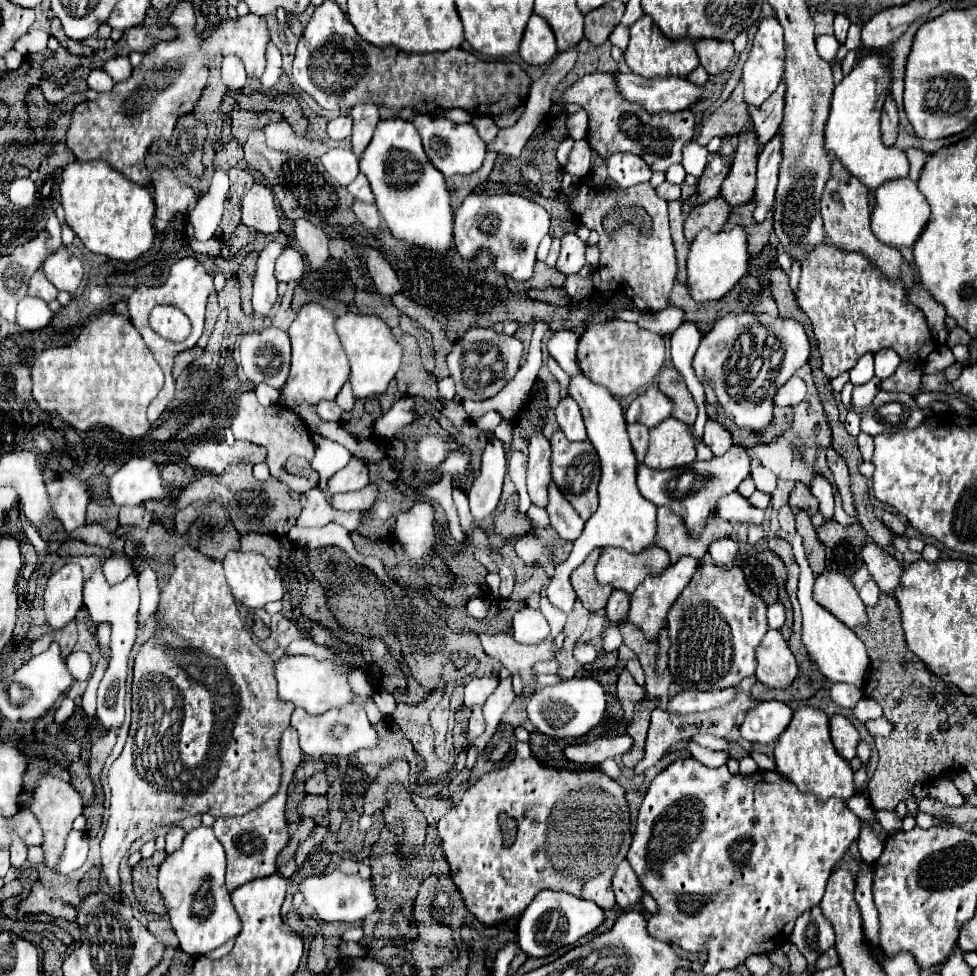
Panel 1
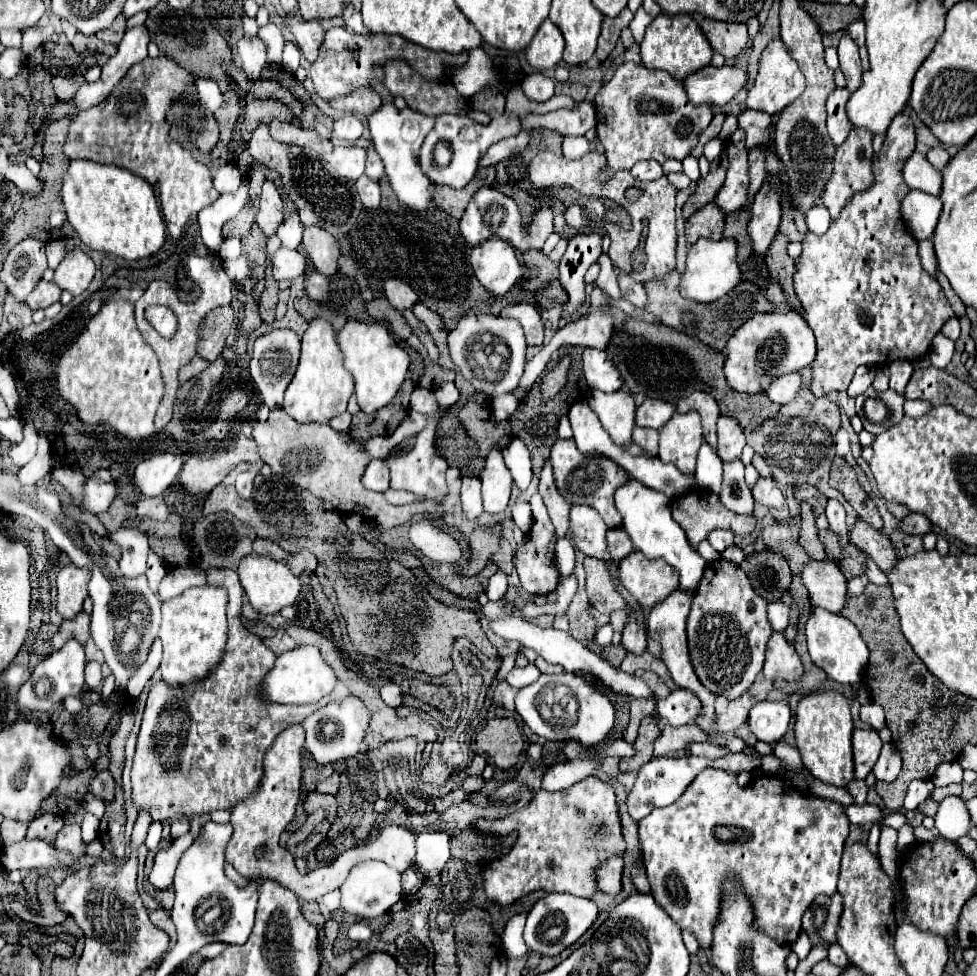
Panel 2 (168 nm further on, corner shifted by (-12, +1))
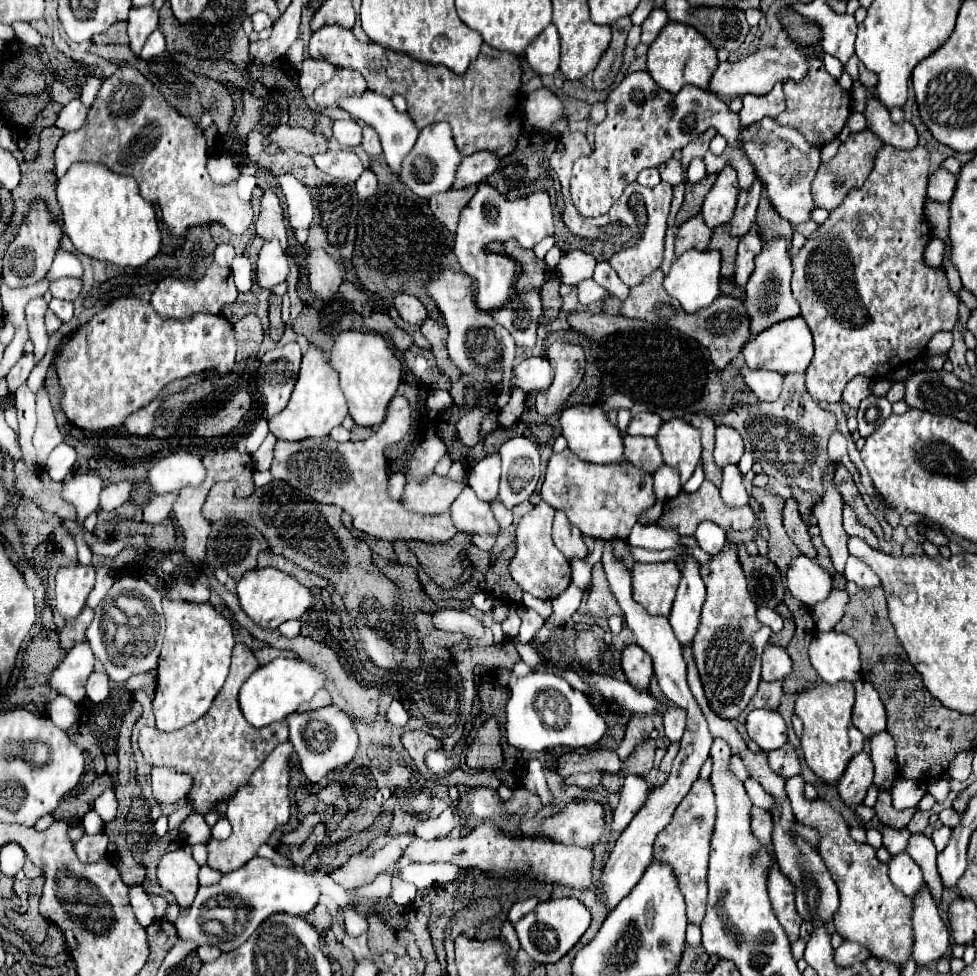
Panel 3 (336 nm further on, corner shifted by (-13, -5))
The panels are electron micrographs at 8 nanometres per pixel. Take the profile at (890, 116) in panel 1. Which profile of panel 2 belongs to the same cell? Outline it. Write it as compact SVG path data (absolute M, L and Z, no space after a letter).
M900 113L894 117L894 121L890 123L888 127L888 133L886 133L886 139L882 143L882 149L874 155L872 159L872 171L874 171L874 185L870 189L866 189L864 193L856 193L848 203L846 207L842 209L840 217L832 219L830 223L830 229L816 237L806 237L802 239L802 255L796 259L796 273L794 273L794 289L796 289L796 295L802 303L802 315L804 319L808 321L808 325L814 329L814 335L816 335L816 343L818 343L818 353L816 353L816 359L812 361L812 383L810 383L810 391L816 395L816 397L822 397L826 395L828 391L836 389L836 391L846 391L846 387L850 385L850 379L854 375L854 369L860 367L860 365L868 365L868 367L874 367L874 365L890 365L892 361L898 361L898 359L906 359L906 361L916 361L920 357L924 357L928 351L930 351L930 345L932 345L932 339L934 335L942 329L942 325L954 317L956 313L952 311L942 287L938 285L938 281L934 277L930 277L930 273L924 271L924 267L920 265L920 257L918 257L918 241L908 233L904 221L902 221L902 213L900 213L900 203L902 199L910 193L910 187L904 185L904 179L902 179L902 167L904 163L908 161L908 157L914 153L914 147L916 147L916 139L914 139L914 125L912 125L912 119L906 115L906 113Z

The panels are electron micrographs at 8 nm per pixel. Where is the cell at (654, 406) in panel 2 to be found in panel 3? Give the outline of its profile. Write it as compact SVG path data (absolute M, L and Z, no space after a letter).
M639 413L631 419L627 433L629 435L657 435L663 419L657 413Z

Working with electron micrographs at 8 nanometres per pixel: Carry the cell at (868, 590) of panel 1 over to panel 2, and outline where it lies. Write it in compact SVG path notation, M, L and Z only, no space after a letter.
M868 559L866 561L866 569L864 569L864 575L868 577L868 581L870 583L874 583L874 585L886 585L888 583L888 579L886 579L886 575L872 563L872 559Z

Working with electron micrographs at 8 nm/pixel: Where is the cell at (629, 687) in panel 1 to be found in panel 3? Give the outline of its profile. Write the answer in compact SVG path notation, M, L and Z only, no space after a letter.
M641 715L631 717L631 721L627 723L625 737L623 737L621 745L617 747L617 755L621 759L627 759L631 755L631 751L635 749L635 745L639 745L645 737L649 737L651 731L653 731L653 721L643 721Z

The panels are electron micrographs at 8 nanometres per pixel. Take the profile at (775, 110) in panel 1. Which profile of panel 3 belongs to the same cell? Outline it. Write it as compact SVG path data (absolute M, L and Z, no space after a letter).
M755 177L753 185L739 193L735 215L731 219L731 235L741 237L751 229L751 225L755 223L755 211L759 205L759 197L761 197L761 181L759 177Z

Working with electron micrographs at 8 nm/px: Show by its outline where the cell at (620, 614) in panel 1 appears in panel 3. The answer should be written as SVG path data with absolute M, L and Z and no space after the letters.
M627 645L621 653L621 667L627 675L627 681L637 689L647 689L653 675L653 661L639 645Z

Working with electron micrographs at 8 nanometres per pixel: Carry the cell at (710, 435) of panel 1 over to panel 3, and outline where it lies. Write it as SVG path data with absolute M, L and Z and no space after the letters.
M717 425L717 435L715 435L715 461L719 467L725 467L729 463L739 463L743 455L743 439L737 435L735 429L727 425Z

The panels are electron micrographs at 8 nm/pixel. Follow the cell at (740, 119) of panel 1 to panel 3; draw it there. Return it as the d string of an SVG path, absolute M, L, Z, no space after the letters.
M707 129L703 135L699 135L695 141L691 141L691 143L683 149L683 159L681 159L683 167L687 167L695 157L705 157L707 145L709 145L709 141L711 141L715 135L717 135L715 129Z

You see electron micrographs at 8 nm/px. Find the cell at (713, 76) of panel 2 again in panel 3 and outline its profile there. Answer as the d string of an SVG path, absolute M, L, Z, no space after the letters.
M789 45L785 49L775 49L775 47L767 47L763 51L757 51L737 63L719 63L717 71L713 73L711 81L709 81L709 91L717 97L723 97L723 99L733 99L733 97L743 97L747 93L753 93L753 95L765 95L773 89L773 85L777 81L785 81L785 79L801 79L805 77L807 73L807 51L809 53L817 53L817 55L823 55L823 49L821 45L817 47L809 47L809 49L799 49L797 45Z

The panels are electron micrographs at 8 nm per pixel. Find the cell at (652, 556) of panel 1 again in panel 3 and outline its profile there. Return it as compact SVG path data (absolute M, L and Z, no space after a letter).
M673 561L665 563L635 563L633 599L651 615L669 615L681 573Z

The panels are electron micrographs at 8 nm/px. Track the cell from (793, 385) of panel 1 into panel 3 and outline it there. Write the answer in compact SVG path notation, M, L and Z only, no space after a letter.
M741 367L741 375L745 377L745 383L749 389L757 395L759 401L777 401L781 395L783 387L783 375L777 371L767 371L767 369L749 369Z

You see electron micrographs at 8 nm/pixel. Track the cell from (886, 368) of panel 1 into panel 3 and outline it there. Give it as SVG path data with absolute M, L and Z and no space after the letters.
M905 379L895 381L895 383L893 383L893 387L891 387L891 389L889 389L889 393L887 393L887 399L889 399L891 403L903 401L903 397L905 397Z

